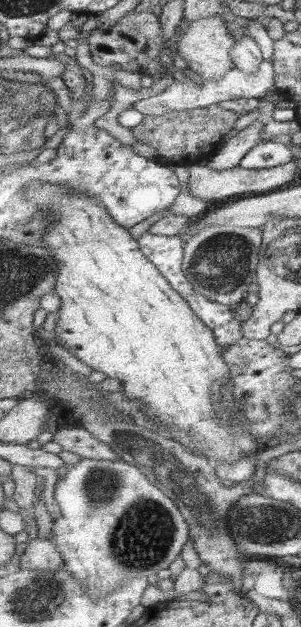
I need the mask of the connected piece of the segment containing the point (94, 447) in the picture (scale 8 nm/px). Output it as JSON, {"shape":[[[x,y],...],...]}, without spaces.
{"shape":[[[60,425],[54,430],[53,441],[62,449],[78,454],[82,458],[118,461],[118,453],[104,441],[94,437],[85,428]]]}

